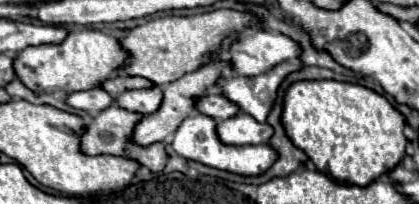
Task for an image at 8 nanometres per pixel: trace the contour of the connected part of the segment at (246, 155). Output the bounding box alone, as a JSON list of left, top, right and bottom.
[171,114,277,176]

